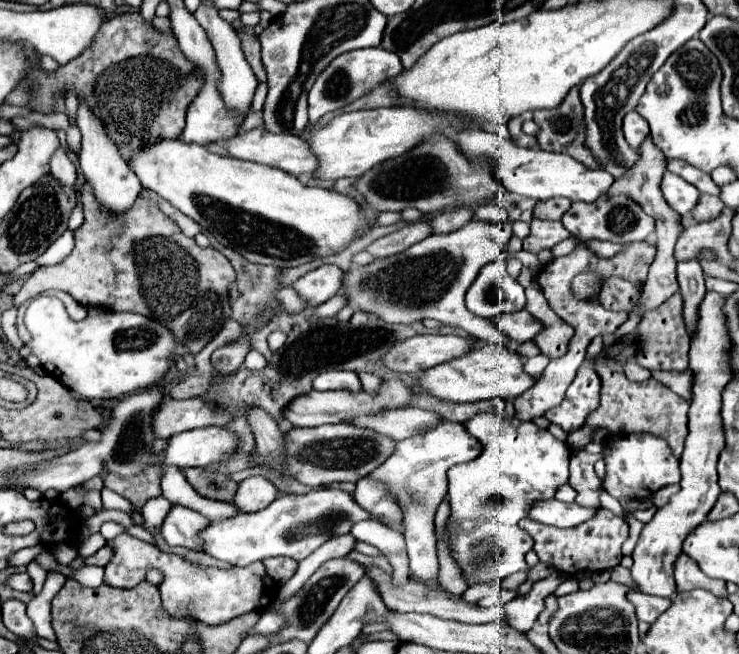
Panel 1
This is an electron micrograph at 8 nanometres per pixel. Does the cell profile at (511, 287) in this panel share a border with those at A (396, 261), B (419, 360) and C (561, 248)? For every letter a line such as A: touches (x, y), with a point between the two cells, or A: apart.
A: touches (468, 289)
B: apart
C: apart

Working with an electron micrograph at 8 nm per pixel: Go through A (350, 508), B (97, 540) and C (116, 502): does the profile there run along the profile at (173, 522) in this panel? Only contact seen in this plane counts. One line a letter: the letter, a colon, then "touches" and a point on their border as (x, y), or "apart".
A: touches (200, 537)
B: apart
C: apart

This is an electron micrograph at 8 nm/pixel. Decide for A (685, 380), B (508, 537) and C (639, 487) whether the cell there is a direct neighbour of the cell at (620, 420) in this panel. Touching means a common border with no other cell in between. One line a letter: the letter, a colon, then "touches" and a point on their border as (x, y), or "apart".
A: touches (671, 390)
B: touches (568, 446)
C: touches (650, 434)

